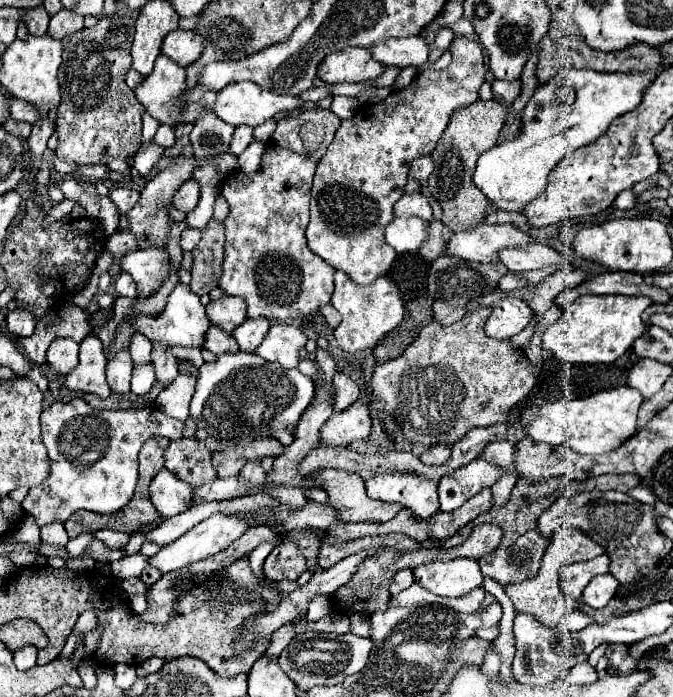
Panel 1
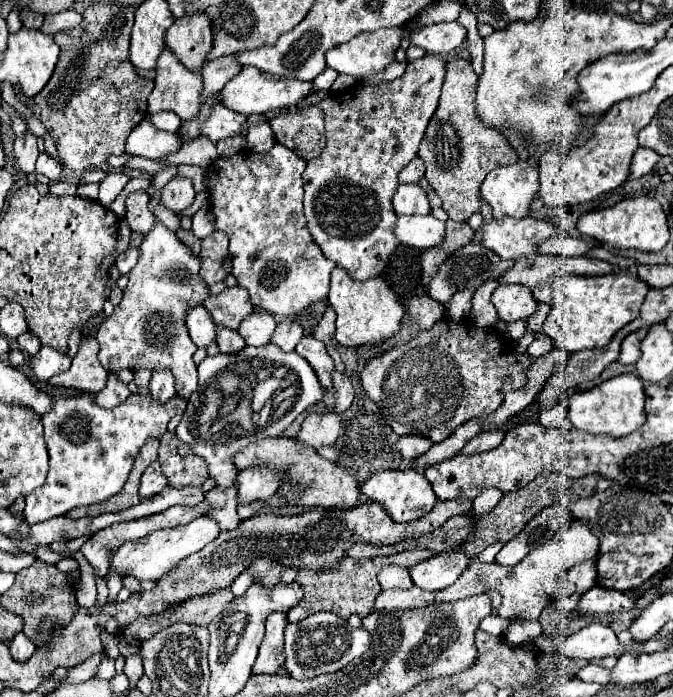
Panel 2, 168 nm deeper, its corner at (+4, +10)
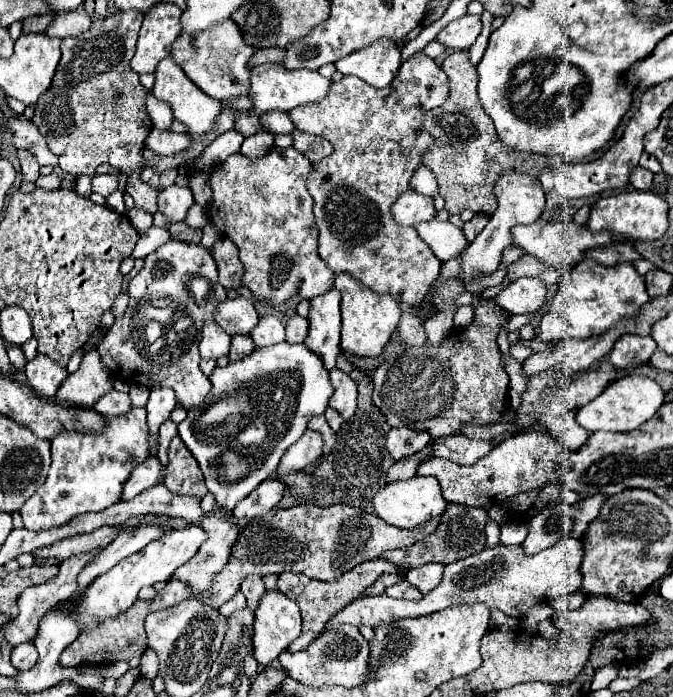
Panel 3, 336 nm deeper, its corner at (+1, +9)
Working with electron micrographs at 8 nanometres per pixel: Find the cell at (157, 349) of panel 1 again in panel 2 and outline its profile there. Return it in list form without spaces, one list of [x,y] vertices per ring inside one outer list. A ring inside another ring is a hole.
[[[156,370],[152,372],[152,380],[150,380],[150,396],[156,402],[168,402],[170,398],[176,396],[174,390],[174,376],[168,370]]]

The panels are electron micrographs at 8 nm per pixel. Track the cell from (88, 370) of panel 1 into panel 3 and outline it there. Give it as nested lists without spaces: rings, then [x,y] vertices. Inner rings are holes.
[[[87,351],[83,355],[81,367],[71,373],[59,387],[55,399],[75,407],[93,407],[99,397],[113,389],[113,377],[103,367],[97,351]]]

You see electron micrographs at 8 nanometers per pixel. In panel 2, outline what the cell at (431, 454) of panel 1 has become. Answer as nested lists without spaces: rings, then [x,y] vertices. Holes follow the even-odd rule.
[[[400,436],[394,444],[394,450],[402,456],[402,458],[418,458],[420,454],[428,452],[432,446],[430,438],[424,436]]]

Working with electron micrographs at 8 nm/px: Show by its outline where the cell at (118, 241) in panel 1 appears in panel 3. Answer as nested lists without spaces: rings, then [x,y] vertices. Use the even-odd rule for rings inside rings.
[[[115,11],[113,15],[93,19],[83,35],[63,39],[63,57],[51,87],[35,105],[33,123],[47,137],[49,149],[59,157],[61,171],[69,175],[93,175],[101,163],[117,169],[131,167],[134,180],[127,181],[125,191],[133,197],[137,209],[155,215],[159,191],[140,180],[143,139],[153,127],[145,109],[149,91],[129,65],[135,55],[141,21],[141,11]]]

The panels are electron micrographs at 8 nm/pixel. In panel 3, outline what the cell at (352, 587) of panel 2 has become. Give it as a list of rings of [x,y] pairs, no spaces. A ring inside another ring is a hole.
[[[373,559],[373,561],[365,561],[365,563],[359,563],[357,567],[353,567],[351,571],[347,571],[343,577],[335,579],[335,581],[313,581],[305,575],[299,575],[299,573],[281,573],[279,575],[279,581],[277,581],[277,589],[287,595],[289,599],[293,599],[299,607],[301,607],[301,617],[303,617],[303,631],[301,635],[295,639],[295,643],[291,643],[291,647],[287,647],[289,651],[299,651],[303,647],[307,647],[307,643],[319,635],[319,631],[323,631],[325,623],[337,615],[343,607],[347,607],[349,603],[353,603],[355,599],[359,599],[381,575],[385,573],[393,573],[397,575],[399,571],[403,571],[401,565],[395,565],[391,561],[385,561],[385,559]]]

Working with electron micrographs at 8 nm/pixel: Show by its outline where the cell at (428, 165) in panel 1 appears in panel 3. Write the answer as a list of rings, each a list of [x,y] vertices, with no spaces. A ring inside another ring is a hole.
[[[417,167],[417,171],[413,173],[411,177],[411,189],[423,193],[423,195],[429,195],[433,197],[437,193],[437,181],[435,181],[435,175],[427,169],[427,167]]]

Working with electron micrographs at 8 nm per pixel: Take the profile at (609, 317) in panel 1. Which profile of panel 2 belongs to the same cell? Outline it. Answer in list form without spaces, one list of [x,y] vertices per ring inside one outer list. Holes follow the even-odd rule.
[[[560,274],[552,282],[552,310],[542,324],[542,332],[554,346],[568,352],[586,348],[604,348],[610,338],[628,322],[638,318],[650,286],[630,274],[604,274],[604,276],[576,276]]]

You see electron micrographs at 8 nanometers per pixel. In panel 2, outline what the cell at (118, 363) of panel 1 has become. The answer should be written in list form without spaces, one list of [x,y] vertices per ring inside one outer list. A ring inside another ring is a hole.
[[[110,374],[108,384],[104,386],[104,390],[100,390],[100,392],[96,394],[96,404],[102,406],[102,408],[114,408],[114,406],[122,404],[128,396],[130,396],[128,386],[122,384],[122,382],[118,382],[116,376]]]

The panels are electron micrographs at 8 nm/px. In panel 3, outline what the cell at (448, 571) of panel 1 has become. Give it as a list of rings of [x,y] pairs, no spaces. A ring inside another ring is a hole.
[[[427,563],[423,567],[415,567],[415,569],[409,569],[405,579],[415,585],[421,593],[429,593],[431,589],[435,589],[441,579],[443,579],[443,569],[445,565],[443,563]]]

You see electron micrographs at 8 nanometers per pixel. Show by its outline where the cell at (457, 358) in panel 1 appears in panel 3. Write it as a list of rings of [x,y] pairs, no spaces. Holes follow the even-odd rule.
[[[483,299],[474,306],[473,323],[467,329],[453,329],[441,345],[423,343],[421,347],[409,347],[395,361],[383,363],[373,373],[373,403],[383,411],[391,427],[411,427],[427,431],[433,439],[453,435],[461,423],[497,423],[505,411],[509,375],[501,365],[501,353],[497,347],[499,327],[510,317],[493,299]]]

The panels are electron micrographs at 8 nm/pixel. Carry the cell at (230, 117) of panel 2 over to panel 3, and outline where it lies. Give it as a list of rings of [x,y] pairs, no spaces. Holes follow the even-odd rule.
[[[239,113],[239,115],[235,117],[233,129],[239,131],[239,133],[243,133],[243,135],[253,135],[253,133],[259,133],[259,131],[261,131],[261,123],[259,123],[259,117],[257,117],[257,115]]]

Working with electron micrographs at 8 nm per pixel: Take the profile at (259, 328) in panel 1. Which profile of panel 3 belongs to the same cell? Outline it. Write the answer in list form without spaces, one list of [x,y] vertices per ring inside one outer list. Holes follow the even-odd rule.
[[[263,315],[255,329],[251,331],[255,347],[269,347],[285,341],[285,327],[275,315]]]

